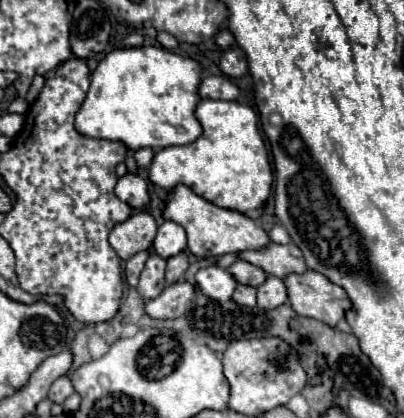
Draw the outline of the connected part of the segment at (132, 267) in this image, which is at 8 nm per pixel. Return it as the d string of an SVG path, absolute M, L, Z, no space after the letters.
M151 249L139 251L139 253L135 253L135 255L127 261L127 265L125 265L125 277L127 277L127 283L129 283L131 287L137 285L139 273L141 273L141 269L143 269L143 265L145 265L145 261L147 261L149 255L151 255Z

